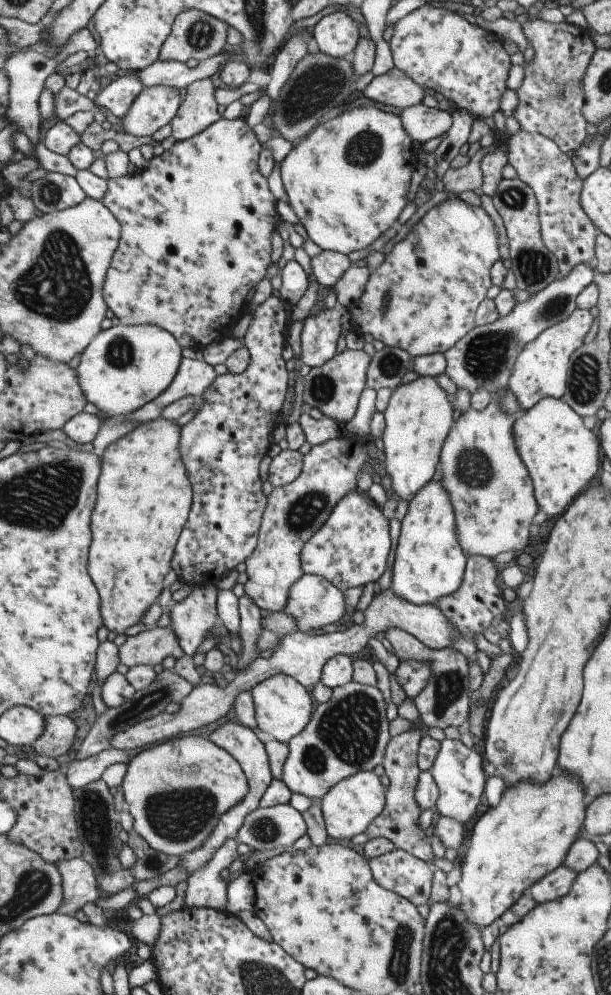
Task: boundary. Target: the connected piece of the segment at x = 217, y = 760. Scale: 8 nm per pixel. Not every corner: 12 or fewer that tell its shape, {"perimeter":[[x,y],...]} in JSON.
{"perimeter":[[198,734],[140,752],[121,785],[156,852],[198,850],[249,790]]}

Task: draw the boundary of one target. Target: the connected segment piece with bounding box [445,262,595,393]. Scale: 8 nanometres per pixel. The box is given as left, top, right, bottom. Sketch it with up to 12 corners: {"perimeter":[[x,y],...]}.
{"perimeter":[[578,264],[510,316],[446,353],[457,388],[509,387],[528,342],[577,308],[595,268]]}

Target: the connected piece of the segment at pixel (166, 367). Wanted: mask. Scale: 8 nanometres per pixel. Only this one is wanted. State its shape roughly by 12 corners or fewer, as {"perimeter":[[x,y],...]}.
{"perimeter":[[112,326],[76,368],[88,403],[134,413],[176,378],[180,342]]}

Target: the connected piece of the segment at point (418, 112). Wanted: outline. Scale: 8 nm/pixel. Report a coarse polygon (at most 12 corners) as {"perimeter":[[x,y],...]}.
{"perimeter":[[422,103],[403,109],[406,134],[421,144],[446,135],[452,113]]}

